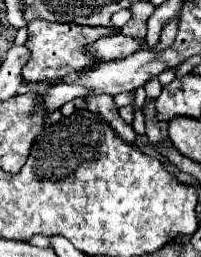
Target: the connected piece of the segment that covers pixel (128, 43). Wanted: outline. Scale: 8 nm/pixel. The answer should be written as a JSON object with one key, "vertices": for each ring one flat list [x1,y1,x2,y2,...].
{"vertices":[[113,35,99,39,95,45,89,45,91,55,95,55,99,61,111,61,111,59,121,59,127,55,133,55,145,45,145,39,141,37,127,37,127,35]]}

